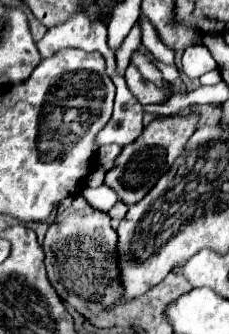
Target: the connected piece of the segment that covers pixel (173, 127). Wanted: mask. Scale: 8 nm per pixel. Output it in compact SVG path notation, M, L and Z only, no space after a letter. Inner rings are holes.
M190 113L184 117L162 117L162 119L154 119L148 127L144 127L142 135L124 145L120 155L114 161L114 167L106 173L104 183L118 195L118 199L126 205L134 205L136 201L144 199L148 195L148 191L158 183L158 179L172 167L172 163L180 157L180 153L184 151L188 139L192 137L192 133L198 127L198 113Z

